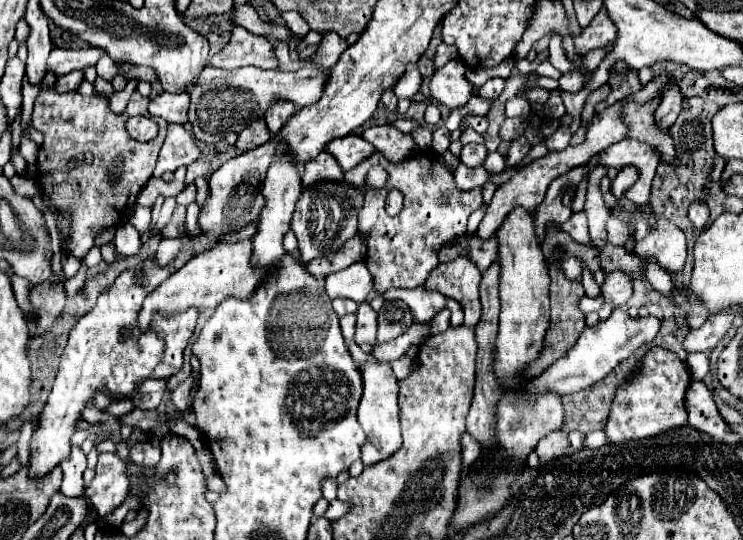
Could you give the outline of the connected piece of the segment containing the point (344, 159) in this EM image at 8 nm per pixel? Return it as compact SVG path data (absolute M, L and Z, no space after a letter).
M349 134L345 138L335 138L333 142L329 142L325 146L325 152L329 152L341 164L343 170L351 170L363 158L371 156L375 152L375 148L373 148L373 144L369 144L361 136Z

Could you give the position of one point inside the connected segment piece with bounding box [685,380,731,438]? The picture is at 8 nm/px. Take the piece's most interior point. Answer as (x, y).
(703, 414)

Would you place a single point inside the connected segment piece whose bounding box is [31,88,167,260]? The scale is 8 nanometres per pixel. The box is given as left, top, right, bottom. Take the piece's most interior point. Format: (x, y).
(100, 195)

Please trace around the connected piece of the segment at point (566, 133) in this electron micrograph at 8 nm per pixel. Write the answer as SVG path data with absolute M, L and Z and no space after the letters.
M561 124L559 130L547 138L547 148L549 150L563 150L569 146L571 140L571 128L567 124Z

